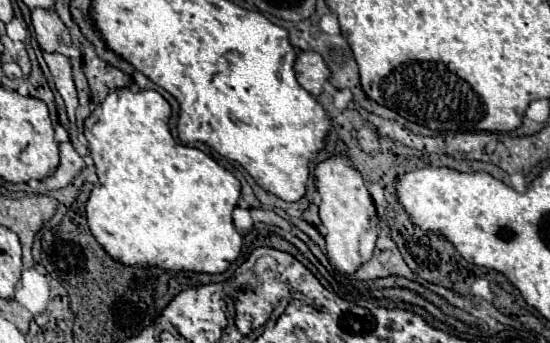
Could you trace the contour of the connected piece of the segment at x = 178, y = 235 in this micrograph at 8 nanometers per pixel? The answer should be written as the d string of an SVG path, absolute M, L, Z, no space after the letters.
M120 87L98 105L84 123L90 155L100 185L94 185L86 215L96 241L120 263L154 265L172 271L226 271L242 251L242 237L232 223L232 211L240 199L240 181L214 159L194 147L174 141L168 119L170 103L158 91L132 91Z

